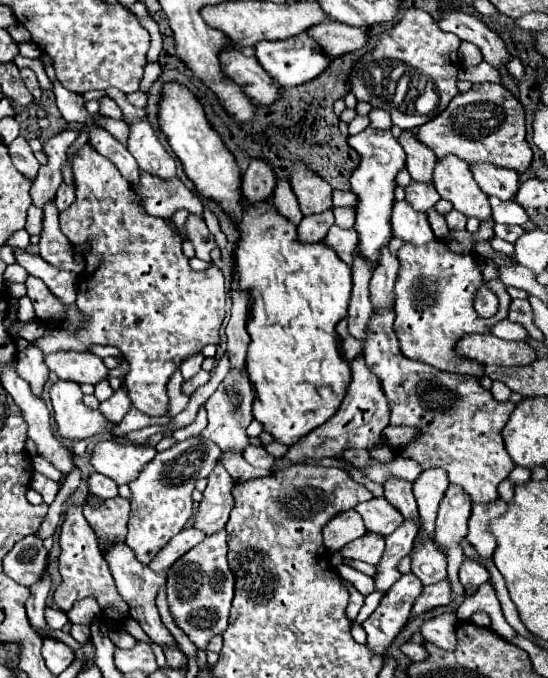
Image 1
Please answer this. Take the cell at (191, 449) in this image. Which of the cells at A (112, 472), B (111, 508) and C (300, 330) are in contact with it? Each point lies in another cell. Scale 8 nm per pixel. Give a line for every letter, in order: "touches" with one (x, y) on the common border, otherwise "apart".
A: touches (143, 468)
B: touches (128, 519)
C: apart

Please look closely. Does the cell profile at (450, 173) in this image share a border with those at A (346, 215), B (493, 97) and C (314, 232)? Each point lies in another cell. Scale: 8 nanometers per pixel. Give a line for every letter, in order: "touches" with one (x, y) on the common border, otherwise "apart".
A: apart
B: touches (456, 156)
C: apart

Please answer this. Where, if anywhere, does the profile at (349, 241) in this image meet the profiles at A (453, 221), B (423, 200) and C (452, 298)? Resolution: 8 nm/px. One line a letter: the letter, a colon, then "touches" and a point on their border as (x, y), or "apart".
A: apart
B: apart
C: apart

